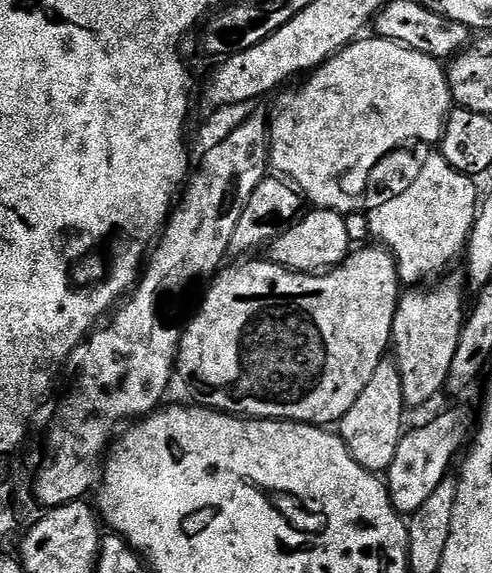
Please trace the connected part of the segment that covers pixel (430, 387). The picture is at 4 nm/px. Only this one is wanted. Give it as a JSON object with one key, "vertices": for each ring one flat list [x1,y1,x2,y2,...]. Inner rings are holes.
{"vertices":[[461,273,449,274,445,275,447,278,443,282,435,281,431,290,410,288,398,300,398,311,394,314,392,358,398,364,404,400,410,408,428,405,441,390,447,389,450,380,452,360,468,313,467,307,462,307,468,286]]}

